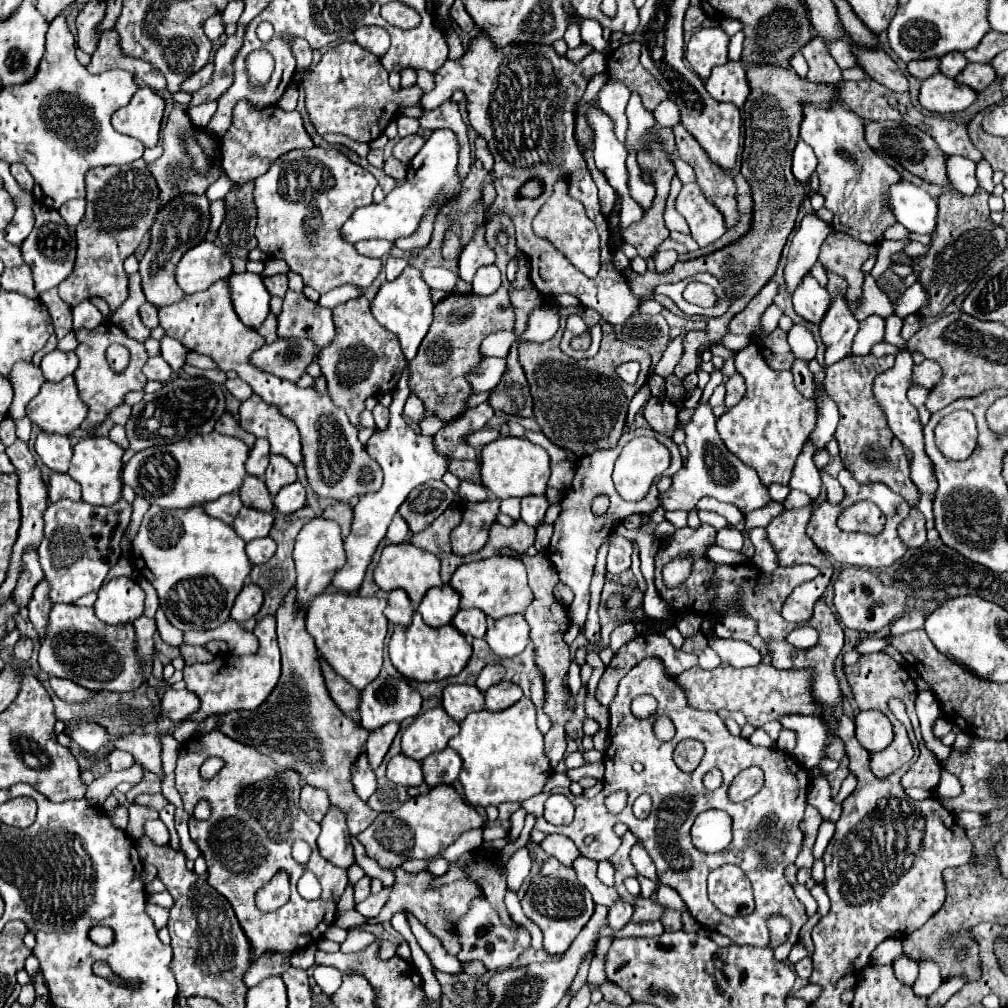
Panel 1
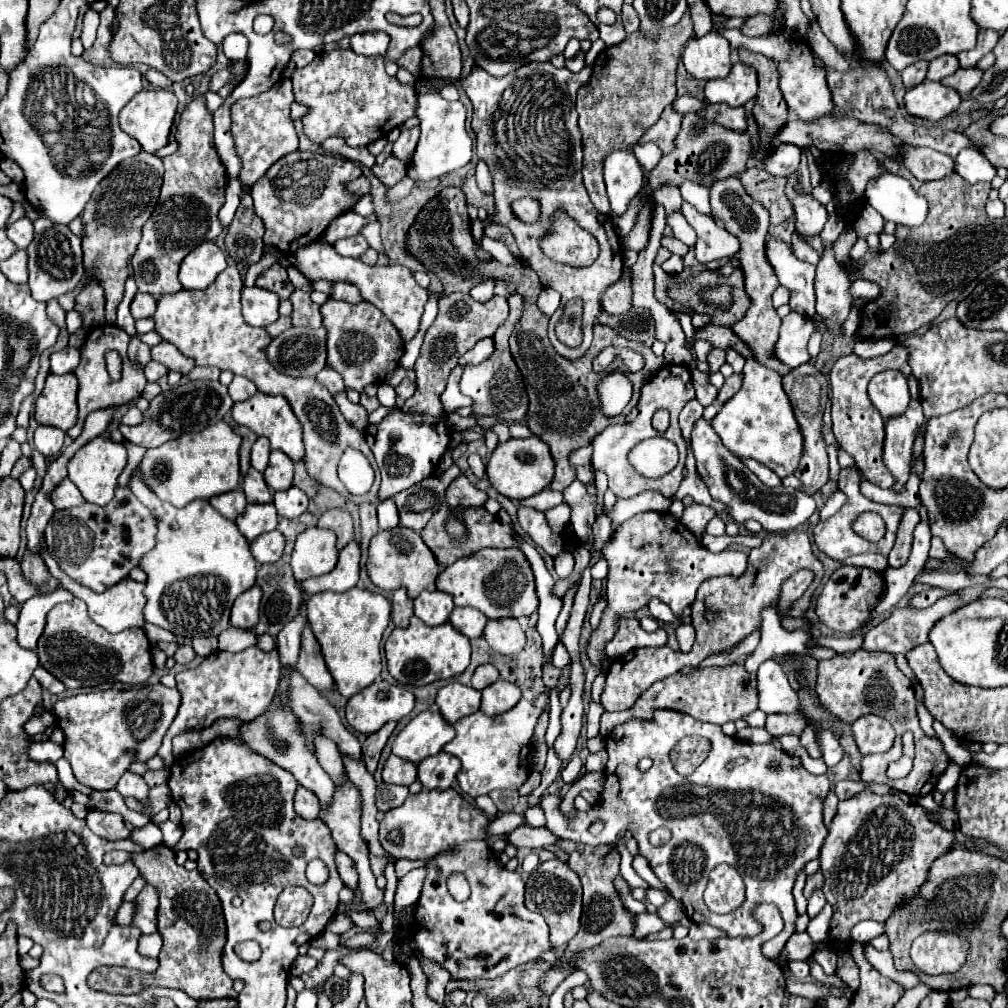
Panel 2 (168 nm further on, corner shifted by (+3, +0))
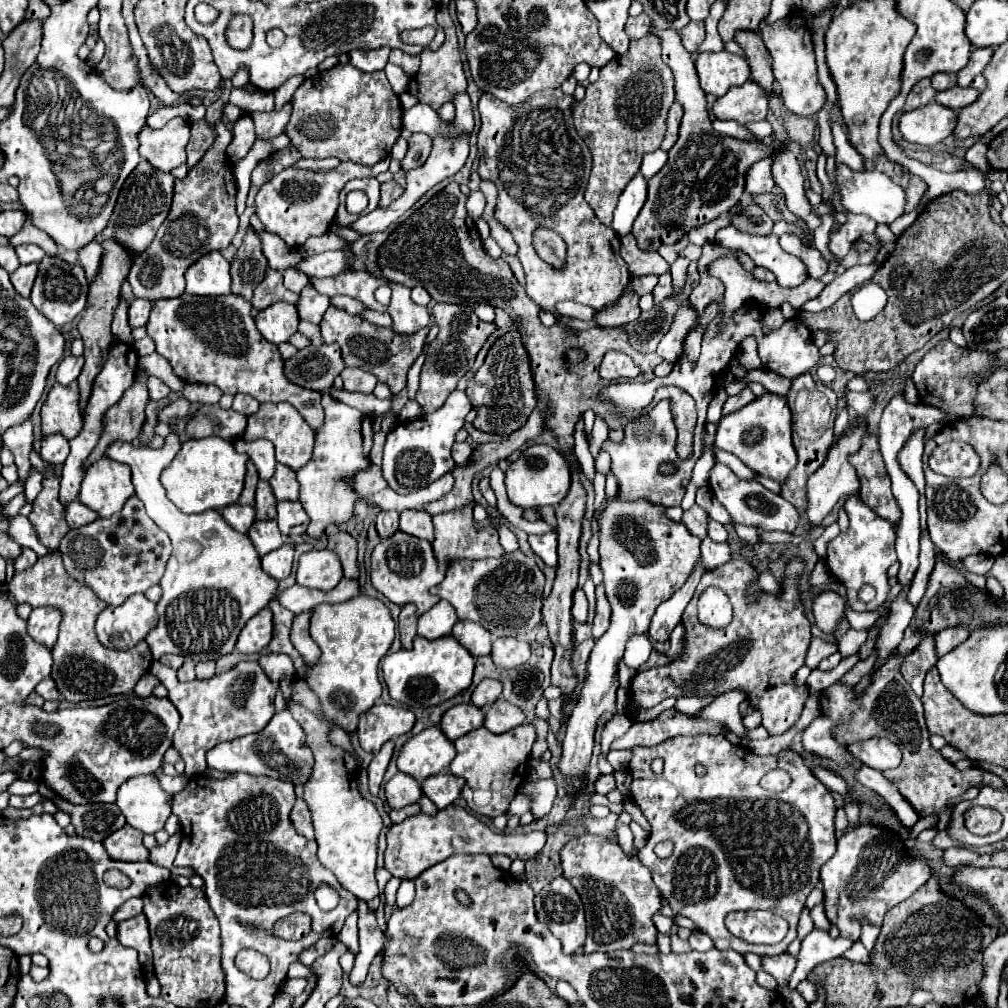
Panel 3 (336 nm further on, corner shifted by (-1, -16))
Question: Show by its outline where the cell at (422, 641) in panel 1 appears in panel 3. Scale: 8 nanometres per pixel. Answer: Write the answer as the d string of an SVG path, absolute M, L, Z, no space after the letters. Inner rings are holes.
M417 636L413 640L411 650L401 648L399 652L387 654L383 658L383 678L393 700L409 708L415 706L429 708L469 688L473 678L473 664L475 664L473 656L453 636L443 636L437 640L427 640Z

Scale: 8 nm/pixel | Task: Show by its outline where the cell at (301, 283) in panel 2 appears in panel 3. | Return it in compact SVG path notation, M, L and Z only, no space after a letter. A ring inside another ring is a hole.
M287 268L283 272L283 276L285 276L285 288L289 288L291 292L297 292L297 294L303 288L307 288L307 284L309 284L309 278L303 272L297 272L295 268Z

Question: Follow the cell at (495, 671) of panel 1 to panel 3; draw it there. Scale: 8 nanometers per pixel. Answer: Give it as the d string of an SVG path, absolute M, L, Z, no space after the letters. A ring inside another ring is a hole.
M483 680L483 682L475 688L475 692L473 692L473 696L471 696L471 702L473 702L477 708L481 708L483 712L487 712L487 708L489 708L499 696L501 696L501 684L499 684L497 680Z

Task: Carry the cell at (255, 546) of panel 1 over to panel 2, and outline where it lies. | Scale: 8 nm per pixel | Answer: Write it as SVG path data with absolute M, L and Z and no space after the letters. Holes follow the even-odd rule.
M273 530L269 534L261 534L257 540L251 542L251 552L257 562L277 562L283 556L285 548L285 536L279 530Z

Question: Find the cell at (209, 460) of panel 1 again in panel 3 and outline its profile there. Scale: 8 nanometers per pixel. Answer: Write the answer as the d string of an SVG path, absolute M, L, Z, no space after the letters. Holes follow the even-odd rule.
M213 438L187 440L183 442L179 454L173 462L163 470L161 484L167 490L167 498L183 512L183 514L199 514L205 510L219 510L229 504L235 504L243 490L245 464L249 456L239 454L231 442Z

